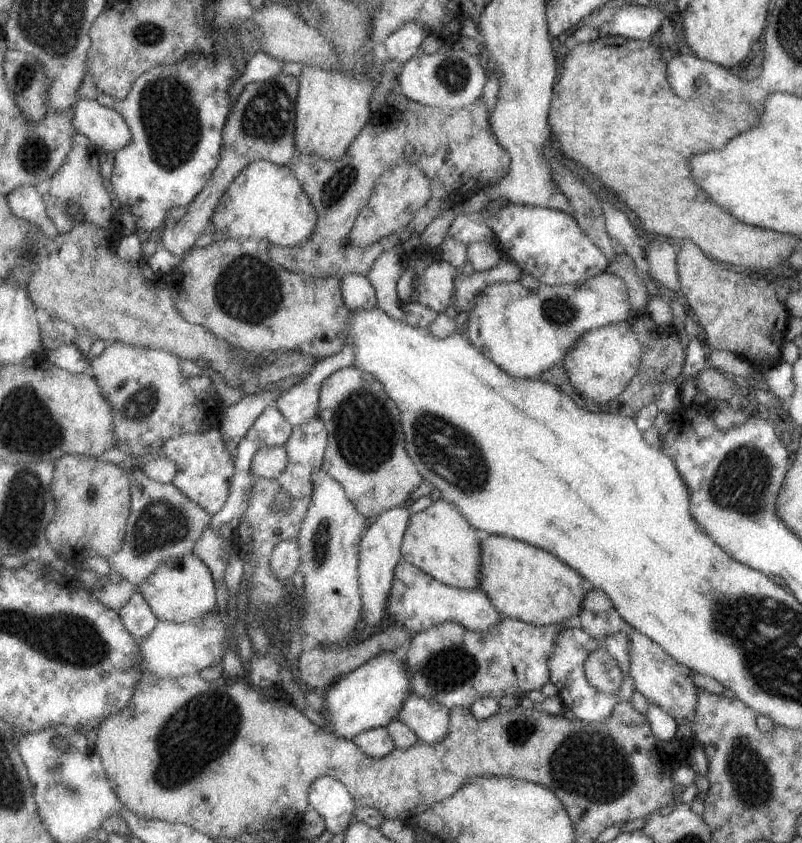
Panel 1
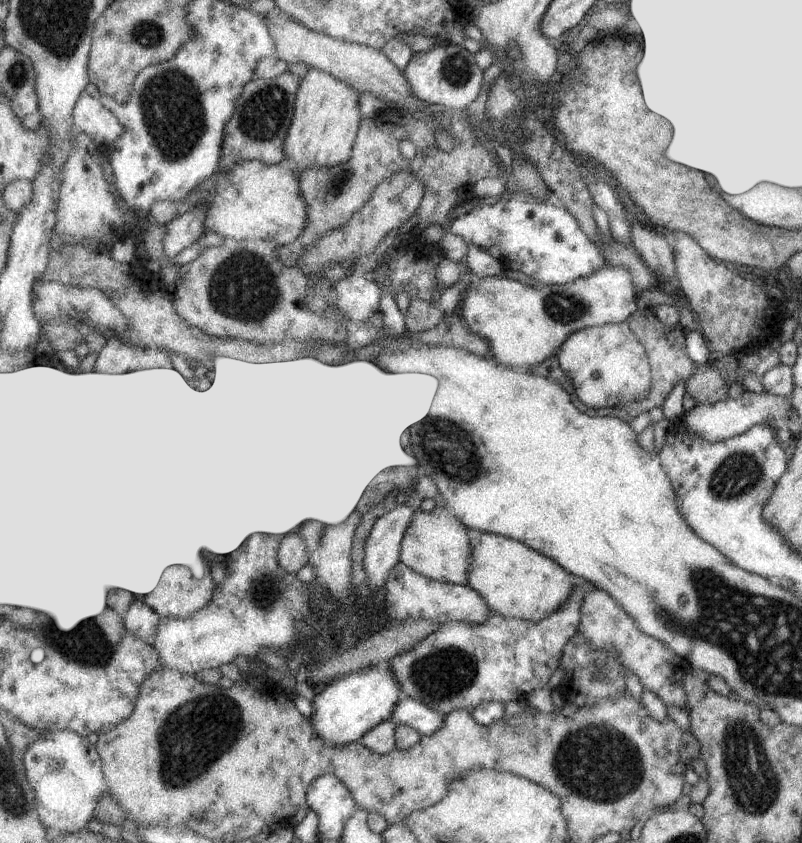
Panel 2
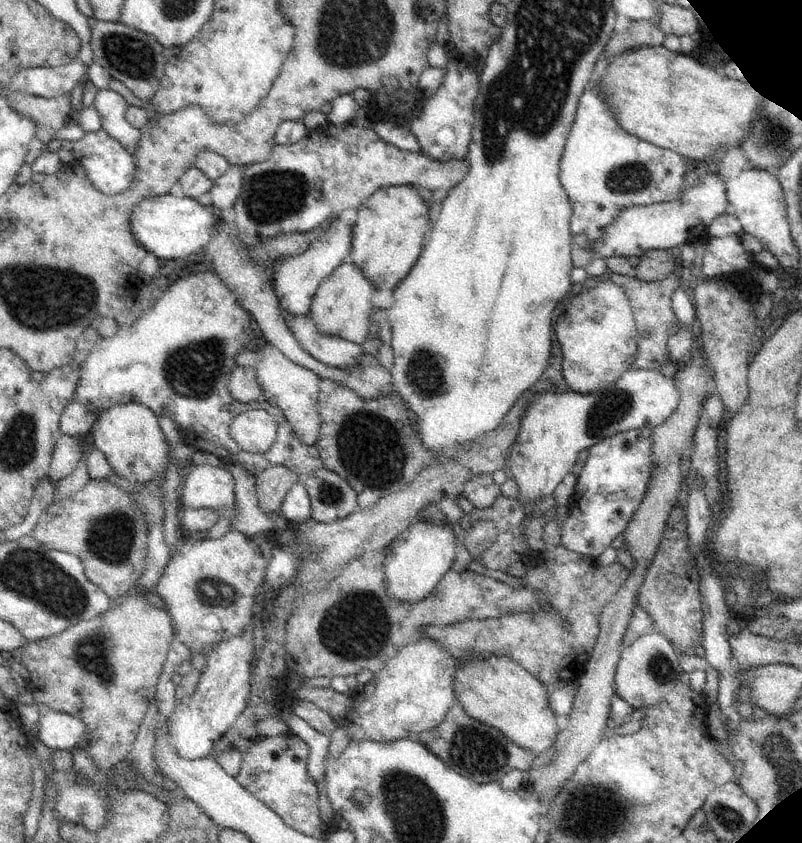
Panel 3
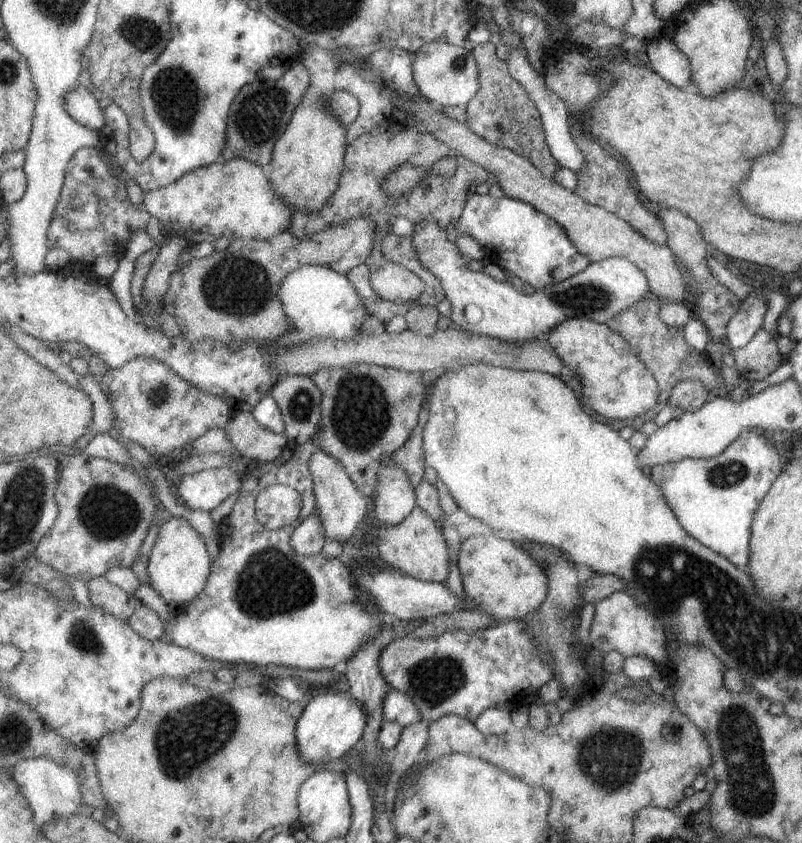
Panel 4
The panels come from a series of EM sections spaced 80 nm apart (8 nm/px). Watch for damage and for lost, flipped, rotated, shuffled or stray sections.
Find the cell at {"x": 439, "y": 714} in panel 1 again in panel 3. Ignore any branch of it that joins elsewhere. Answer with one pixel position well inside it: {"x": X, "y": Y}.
{"x": 222, "y": 194}

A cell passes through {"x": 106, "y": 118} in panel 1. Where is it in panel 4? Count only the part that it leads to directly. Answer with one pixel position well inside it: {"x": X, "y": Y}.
{"x": 84, "y": 107}

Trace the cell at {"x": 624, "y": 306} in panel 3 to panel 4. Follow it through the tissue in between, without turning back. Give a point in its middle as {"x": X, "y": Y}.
{"x": 615, "y": 383}

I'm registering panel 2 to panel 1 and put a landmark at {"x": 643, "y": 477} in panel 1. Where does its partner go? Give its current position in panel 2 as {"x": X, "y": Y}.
{"x": 643, "y": 477}

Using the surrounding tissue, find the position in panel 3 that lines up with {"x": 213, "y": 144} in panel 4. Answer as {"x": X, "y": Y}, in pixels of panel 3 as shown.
{"x": 420, "y": 756}

